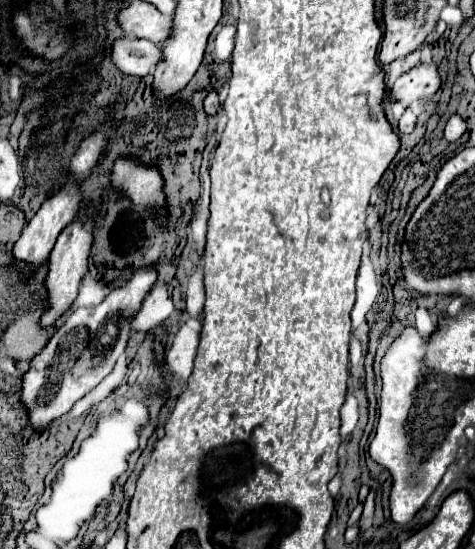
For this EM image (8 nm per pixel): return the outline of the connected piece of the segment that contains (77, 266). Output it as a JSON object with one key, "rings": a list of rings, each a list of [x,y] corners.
{"rings":[[[70,223],[58,237],[50,261],[48,261],[48,273],[44,277],[44,287],[48,293],[48,309],[42,313],[40,325],[42,327],[52,327],[64,313],[68,313],[78,297],[80,283],[84,275],[88,273],[88,253],[92,245],[92,223]]]}

